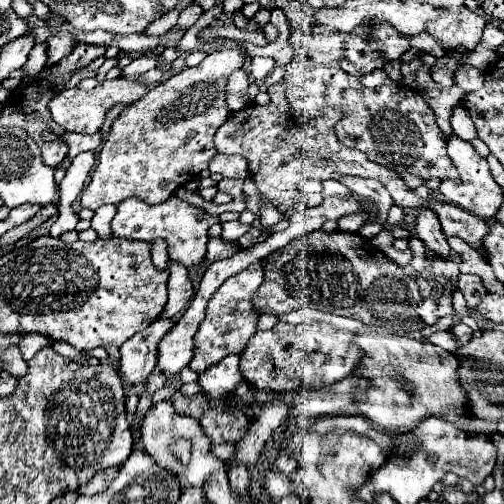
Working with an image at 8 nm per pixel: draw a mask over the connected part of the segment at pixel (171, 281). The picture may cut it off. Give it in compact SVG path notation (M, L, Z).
M176 261L168 262L168 271L168 303L160 317L178 317L192 299L192 281L188 279L184 265Z

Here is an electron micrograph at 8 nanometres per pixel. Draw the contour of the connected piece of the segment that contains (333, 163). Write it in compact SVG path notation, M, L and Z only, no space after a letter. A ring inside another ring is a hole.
M276 83L270 87L270 103L268 105L248 105L246 109L232 113L228 121L216 133L216 149L220 153L238 153L248 159L250 177L256 183L260 203L272 203L280 213L286 213L298 201L298 183L302 177L324 181L324 179L340 179L342 175L358 175L358 177L372 177L386 185L388 193L392 195L394 203L404 209L418 209L430 207L436 211L444 235L454 235L466 241L472 249L480 249L486 255L482 239L488 235L488 225L484 219L466 213L464 209L448 203L438 203L434 199L420 199L412 195L408 185L390 169L384 169L372 163L364 153L356 149L348 149L340 145L334 135L334 123L340 119L340 109L326 107L322 117L312 119L308 125L302 125L296 117L288 99L284 97L284 85Z

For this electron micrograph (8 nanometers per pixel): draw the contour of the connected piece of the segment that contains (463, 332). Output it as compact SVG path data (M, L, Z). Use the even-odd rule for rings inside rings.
M456 323L452 327L452 333L456 335L456 339L458 339L461 345L466 345L472 337L473 330L464 323Z

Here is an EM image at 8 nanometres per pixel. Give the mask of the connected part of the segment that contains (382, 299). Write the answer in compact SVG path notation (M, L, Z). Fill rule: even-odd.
M314 231L282 251L268 255L264 261L264 281L256 289L252 303L258 315L282 315L302 305L352 317L356 321L394 329L398 335L424 329L416 307L422 301L418 283L408 273L372 247L370 239L348 231Z

